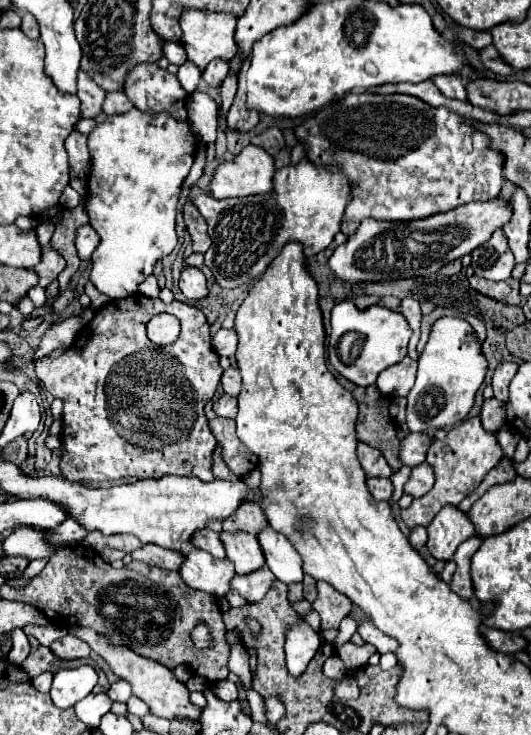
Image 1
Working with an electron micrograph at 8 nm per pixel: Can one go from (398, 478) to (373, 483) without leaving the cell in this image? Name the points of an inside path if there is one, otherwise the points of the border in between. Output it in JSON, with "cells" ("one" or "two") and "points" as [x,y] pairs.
{"cells":"two","points":[[389,501],[393,495],[393,484],[390,478]]}

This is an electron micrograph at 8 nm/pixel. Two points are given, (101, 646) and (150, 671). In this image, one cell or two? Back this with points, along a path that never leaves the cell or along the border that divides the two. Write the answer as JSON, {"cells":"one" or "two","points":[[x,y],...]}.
{"cells":"one","points":[[126,658]]}

